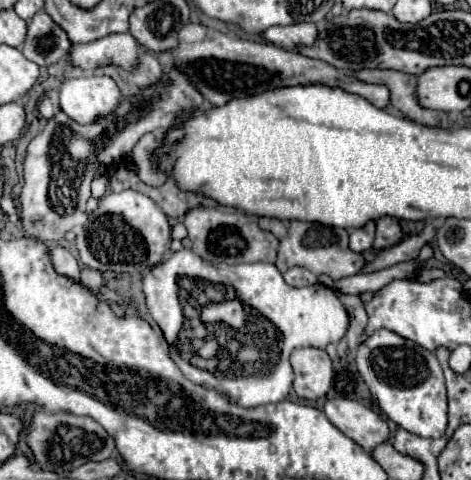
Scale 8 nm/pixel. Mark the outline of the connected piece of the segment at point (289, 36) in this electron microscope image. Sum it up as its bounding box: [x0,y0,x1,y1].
[263,23,317,51]

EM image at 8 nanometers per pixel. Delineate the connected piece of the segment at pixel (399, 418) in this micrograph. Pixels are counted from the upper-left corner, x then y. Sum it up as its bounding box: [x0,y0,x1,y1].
[355,329,447,437]

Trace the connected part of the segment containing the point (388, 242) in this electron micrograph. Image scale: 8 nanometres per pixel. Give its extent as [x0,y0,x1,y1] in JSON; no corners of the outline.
[373,217,401,251]

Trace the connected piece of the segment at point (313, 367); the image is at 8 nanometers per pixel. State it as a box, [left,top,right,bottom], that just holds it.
[291,349,333,401]

